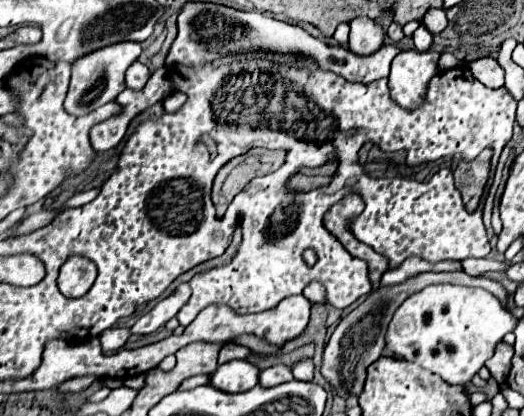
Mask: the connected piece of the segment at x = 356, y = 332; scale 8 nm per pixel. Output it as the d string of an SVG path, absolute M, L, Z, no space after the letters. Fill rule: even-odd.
M463 271L459 273L421 273L417 277L411 277L409 281L401 283L401 285L393 285L393 287L379 287L375 291L369 293L369 297L355 307L349 315L345 315L341 319L341 323L335 327L333 335L327 341L325 353L323 353L323 365L321 365L321 373L323 377L331 383L331 387L335 389L335 393L343 399L349 399L351 395L359 397L363 391L363 383L365 383L365 369L381 357L381 351L385 349L385 329L397 309L397 305L401 305L409 295L429 287L429 285L439 285L439 283L455 283L455 285L467 285L467 287L483 287L487 291L491 291L495 297L499 297L503 303L507 301L507 293L505 289L491 279L485 277L471 277Z

